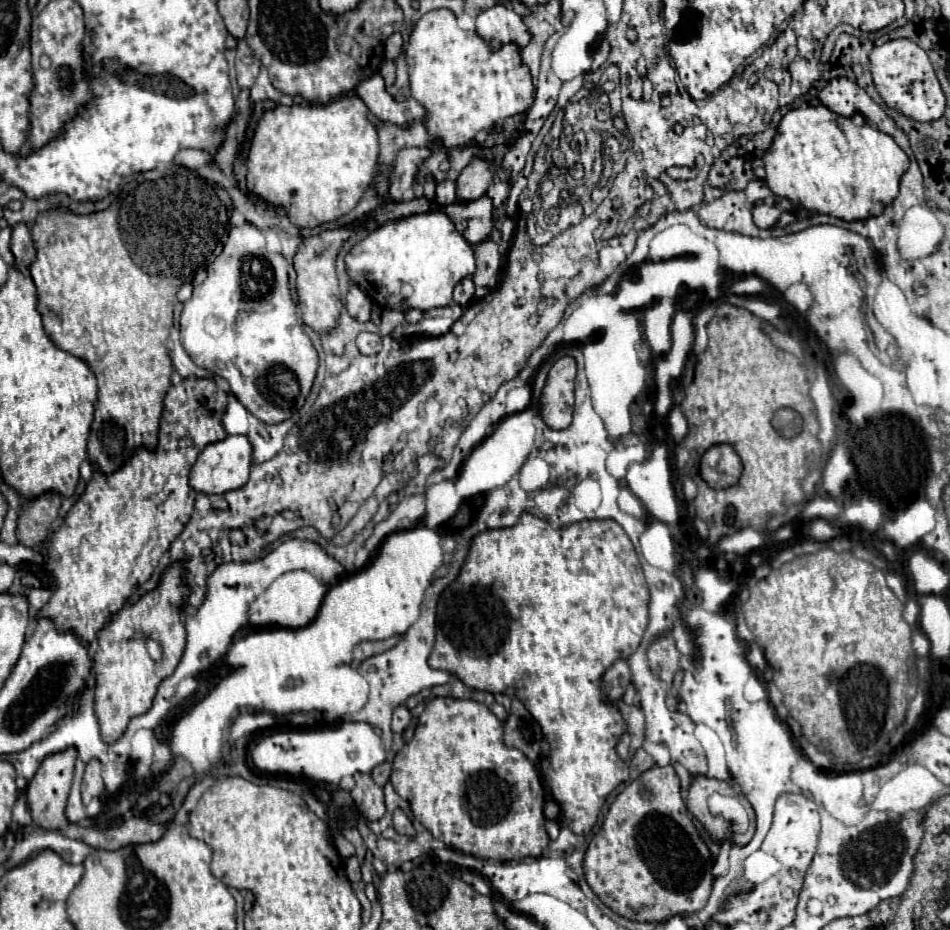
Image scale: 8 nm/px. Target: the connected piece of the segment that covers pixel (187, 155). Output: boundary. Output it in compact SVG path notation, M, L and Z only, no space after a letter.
M180 150L176 154L176 164L194 170L194 168L212 164L212 156L210 156L210 152L204 152L204 150Z

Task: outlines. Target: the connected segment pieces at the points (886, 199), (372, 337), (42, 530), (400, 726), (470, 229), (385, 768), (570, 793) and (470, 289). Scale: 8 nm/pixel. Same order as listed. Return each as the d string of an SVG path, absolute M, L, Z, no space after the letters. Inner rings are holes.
M826 106L792 108L778 124L772 146L764 156L766 184L780 196L790 200L794 206L802 206L810 212L830 214L846 222L864 220L882 214L884 206L898 196L898 184L902 174L908 170L908 156L890 136L870 126L856 126L850 118L834 114Z
M360 332L356 336L356 346L366 356L378 354L382 350L382 338L378 334L372 334L372 332Z
M46 492L34 500L26 500L18 518L18 542L28 548L46 542L52 522L58 518L58 510L60 496L56 492Z
M398 706L394 710L394 718L392 718L392 732L402 734L404 728L410 724L410 712L406 706Z
M488 196L466 204L450 204L444 212L454 220L458 232L462 232L470 244L484 242L492 232L492 200Z
M390 762L378 764L378 766L372 770L372 778L374 778L374 782L376 782L378 786L384 786L384 784L388 782L388 778L390 778Z
M524 512L520 516L520 520L510 528L496 528L496 530L486 530L486 532L478 534L470 544L468 558L466 558L458 578L442 594L442 606L438 612L438 632L454 646L458 656L438 656L438 652L432 650L432 654L430 654L432 668L440 668L440 670L448 670L448 672L456 674L466 686L470 686L474 690L488 690L488 692L496 694L496 692L508 692L514 688L516 698L526 706L526 710L534 716L534 720L542 728L542 736L546 740L546 744L542 744L542 754L540 754L542 756L542 760L540 760L542 778L544 778L546 786L552 790L554 800L562 808L564 824L574 834L590 832L598 820L600 808L604 806L608 794L616 786L620 786L622 782L628 780L628 766L618 758L618 754L614 750L620 734L624 732L624 720L622 720L620 710L614 704L604 702L602 690L600 690L600 678L608 670L610 664L614 664L616 660L624 660L636 652L636 648L642 640L642 634L646 630L646 624L648 624L648 602L650 602L650 594L648 594L648 586L646 586L642 568L640 568L638 556L634 552L634 546L632 546L630 538L626 536L626 532L614 520L584 520L580 524L554 530L548 524L548 520L528 514L528 512ZM474 650L498 650L498 652L492 656L474 656Z
M464 278L454 288L454 302L460 306L468 306L474 298L474 282L472 278Z

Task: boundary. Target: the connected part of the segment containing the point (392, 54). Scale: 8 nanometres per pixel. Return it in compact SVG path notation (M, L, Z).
M394 32L386 40L386 58L394 60L400 52L402 52L402 36L400 36L400 32Z

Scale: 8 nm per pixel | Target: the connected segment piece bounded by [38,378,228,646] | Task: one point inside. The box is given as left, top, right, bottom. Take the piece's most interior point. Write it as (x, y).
(112, 539)

